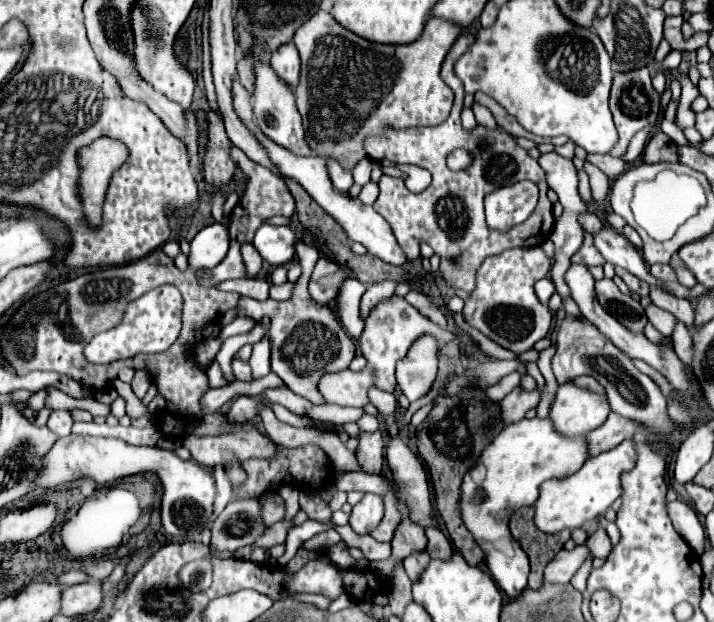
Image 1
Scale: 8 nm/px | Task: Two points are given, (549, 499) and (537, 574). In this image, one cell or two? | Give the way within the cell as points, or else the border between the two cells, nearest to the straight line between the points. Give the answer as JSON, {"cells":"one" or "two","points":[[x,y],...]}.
{"cells":"two","points":[[534,505],[534,522],[535,525],[540,530],[542,530],[543,533],[551,534],[561,532],[563,529],[570,529],[571,531]]}

